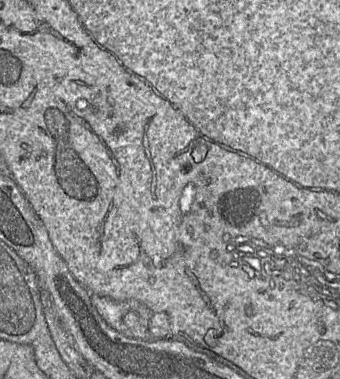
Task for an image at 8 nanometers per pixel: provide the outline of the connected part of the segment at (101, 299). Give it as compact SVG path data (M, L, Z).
M92 294L91 297L93 306L96 308L103 320L111 328L128 338L134 338L134 336L123 322L123 316L127 312L134 311L138 313L141 324L145 327L149 326L147 317L150 313L142 305L132 300L133 299L116 301L109 297L99 296L96 294Z

